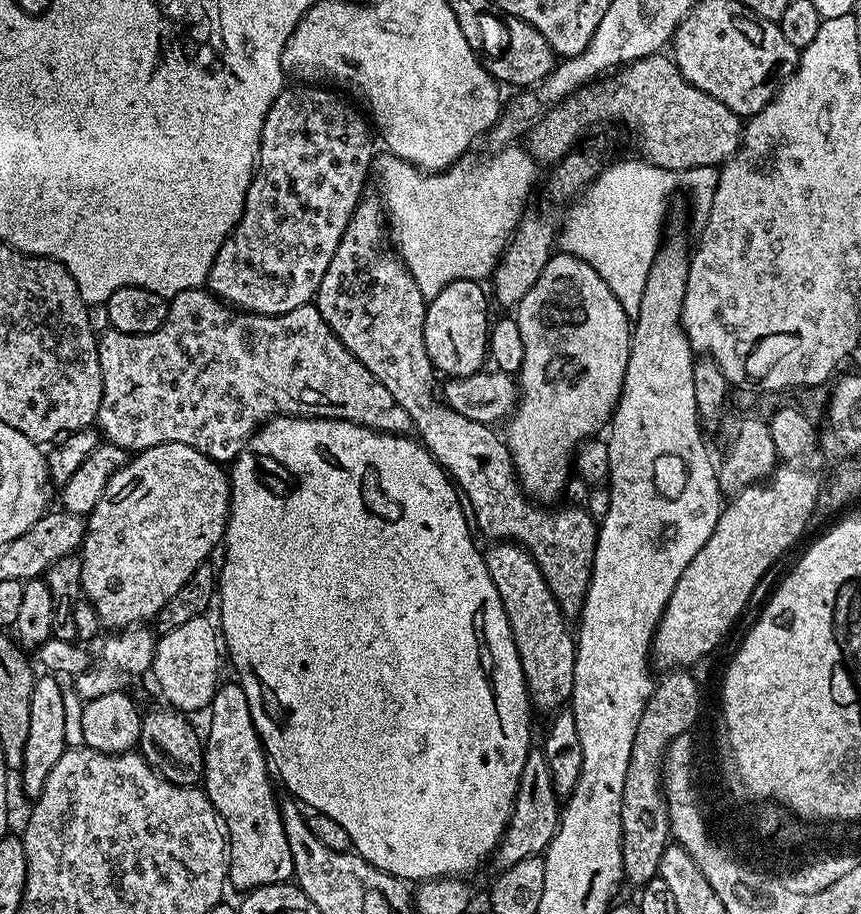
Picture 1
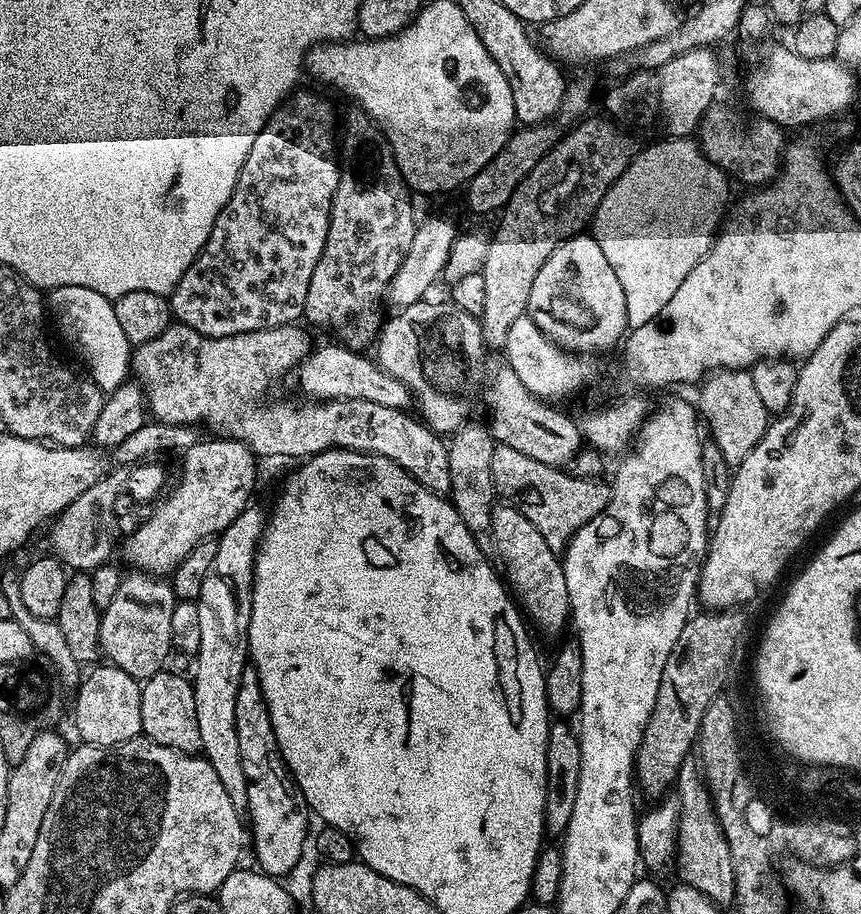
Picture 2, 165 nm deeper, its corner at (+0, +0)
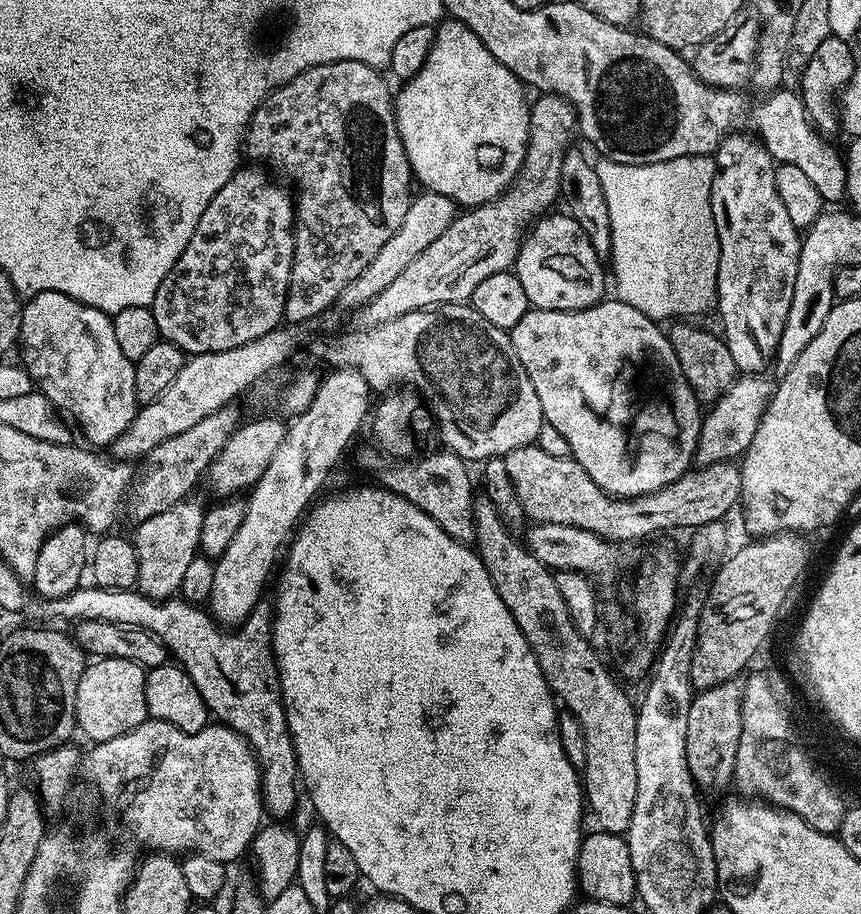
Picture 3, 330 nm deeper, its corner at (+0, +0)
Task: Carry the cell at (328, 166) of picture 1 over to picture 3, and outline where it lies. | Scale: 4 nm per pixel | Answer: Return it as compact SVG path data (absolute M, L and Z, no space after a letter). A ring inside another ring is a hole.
M241 167L230 182L210 198L210 206L206 206L202 218L198 218L198 226L194 226L186 250L182 250L170 274L166 274L158 290L152 293L150 307L154 322L158 322L160 339L168 340L186 354L201 356L207 352L234 350L281 327L296 245L294 200L289 189L287 192L271 184L269 173L264 172Z

